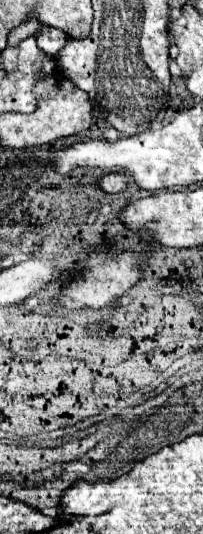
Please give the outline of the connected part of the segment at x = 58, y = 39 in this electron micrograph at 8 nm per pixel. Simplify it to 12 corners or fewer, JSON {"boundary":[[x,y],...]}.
{"boundary":[[44,26],[36,42],[56,56],[68,40],[58,28]]}

